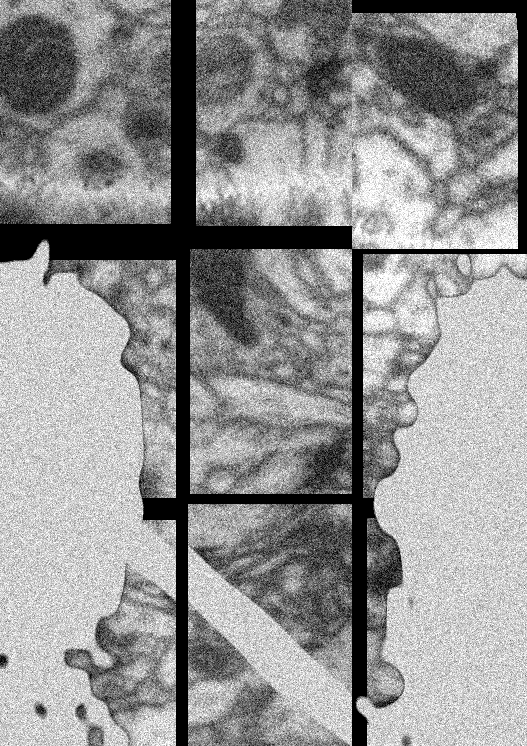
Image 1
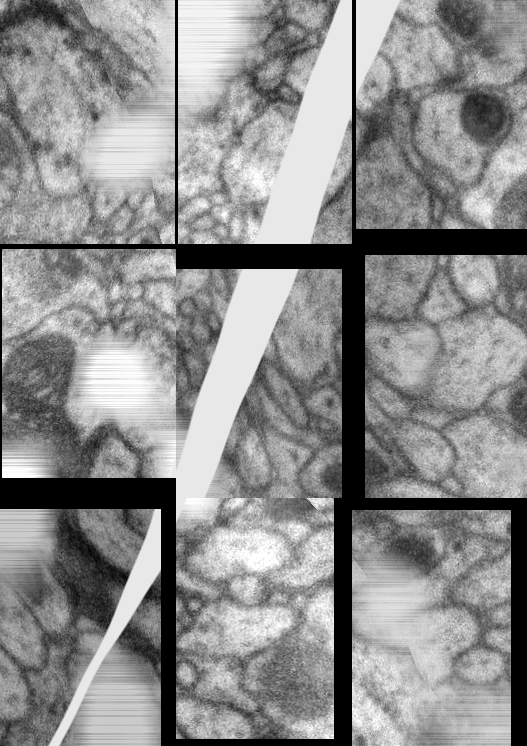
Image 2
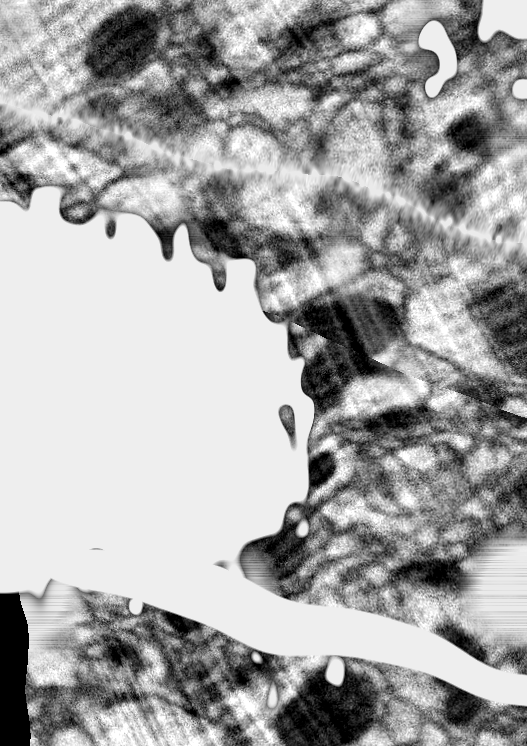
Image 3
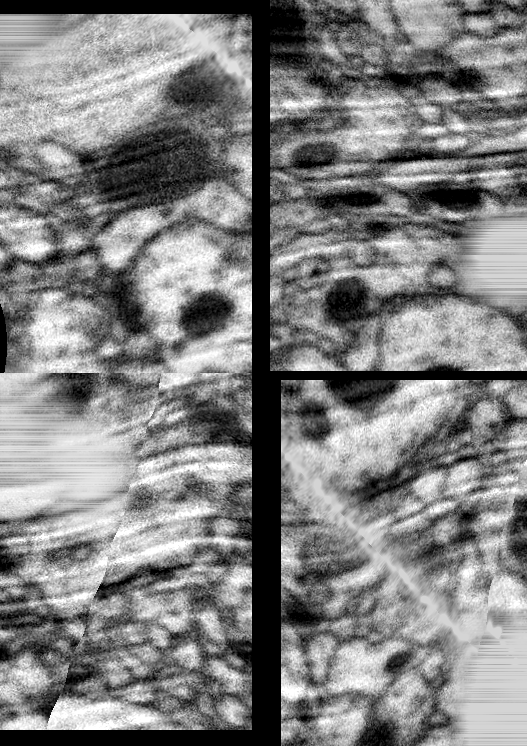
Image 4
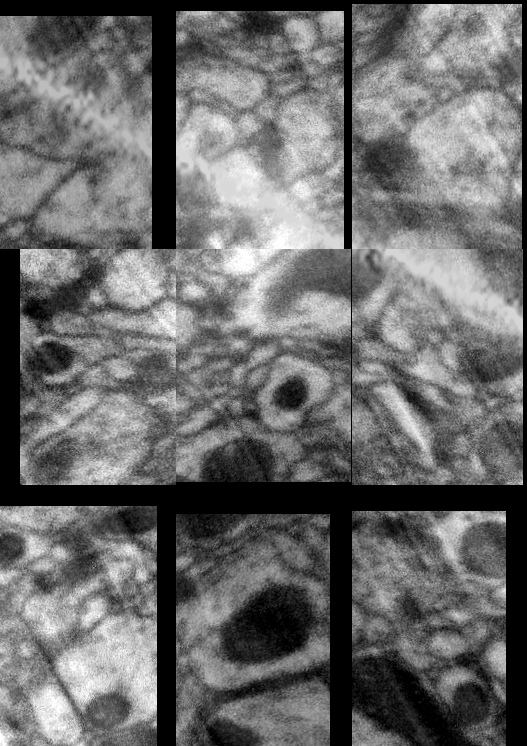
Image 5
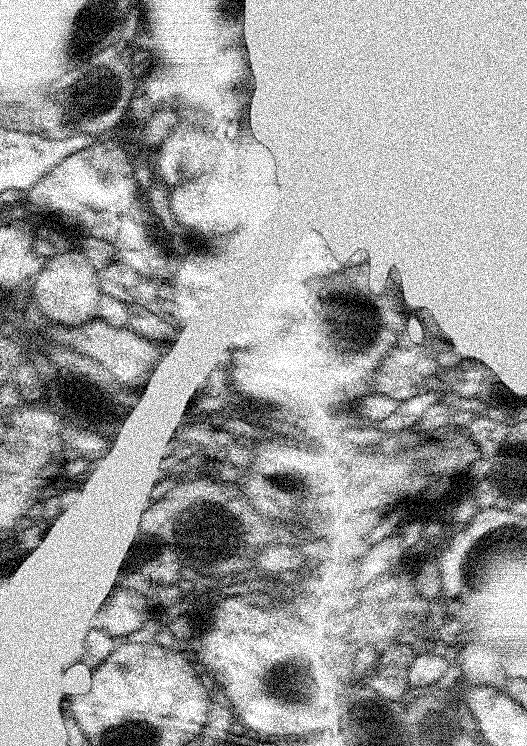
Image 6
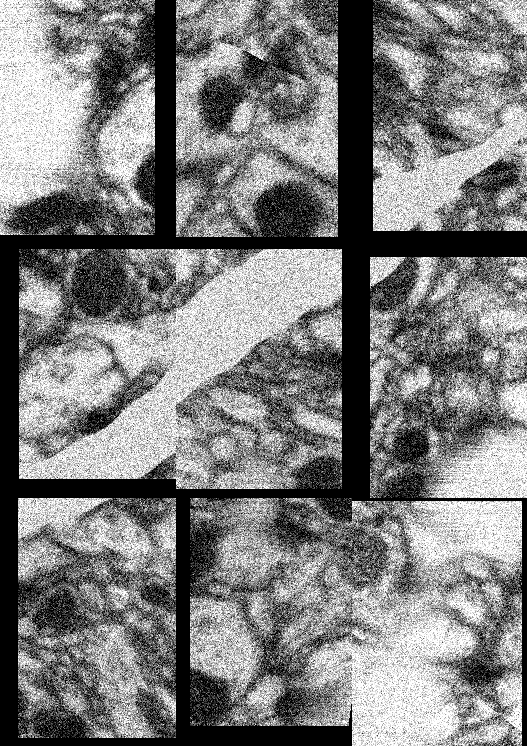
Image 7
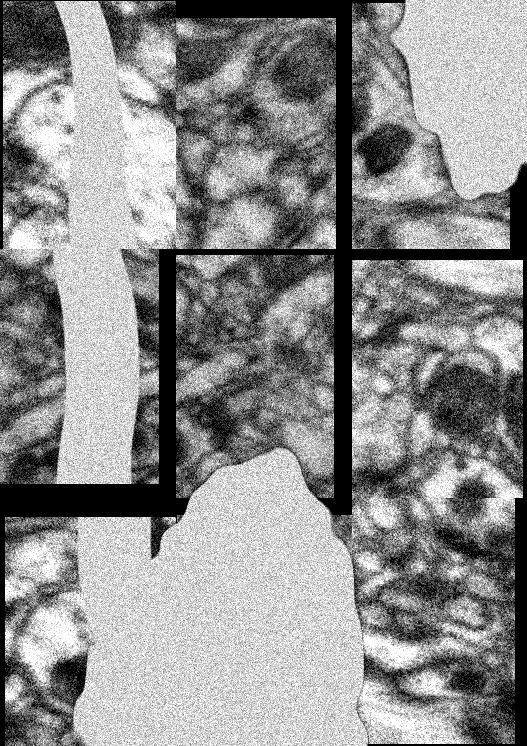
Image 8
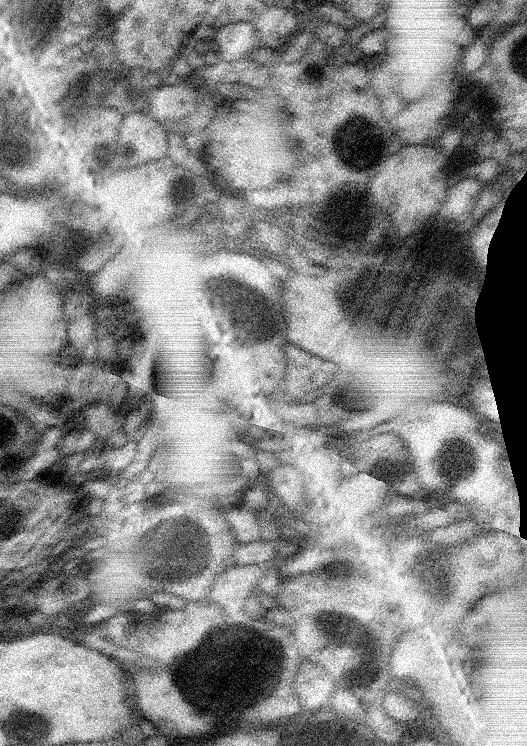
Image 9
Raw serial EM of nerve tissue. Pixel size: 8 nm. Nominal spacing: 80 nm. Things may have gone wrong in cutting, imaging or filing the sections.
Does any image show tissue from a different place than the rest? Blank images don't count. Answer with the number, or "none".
2

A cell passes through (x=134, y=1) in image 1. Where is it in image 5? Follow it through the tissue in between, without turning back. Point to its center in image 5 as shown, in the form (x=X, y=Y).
(x=336, y=21)

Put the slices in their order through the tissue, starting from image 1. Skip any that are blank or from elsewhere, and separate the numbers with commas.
1, 4, 8, 7, 6, 5, 3, 9

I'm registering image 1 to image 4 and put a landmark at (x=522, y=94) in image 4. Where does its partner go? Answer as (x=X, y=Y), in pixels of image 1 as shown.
(x=345, y=373)

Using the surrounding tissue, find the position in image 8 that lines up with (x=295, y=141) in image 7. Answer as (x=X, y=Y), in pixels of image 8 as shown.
(x=294, y=215)

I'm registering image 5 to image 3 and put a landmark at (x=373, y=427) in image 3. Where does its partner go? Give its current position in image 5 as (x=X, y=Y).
(x=339, y=352)

